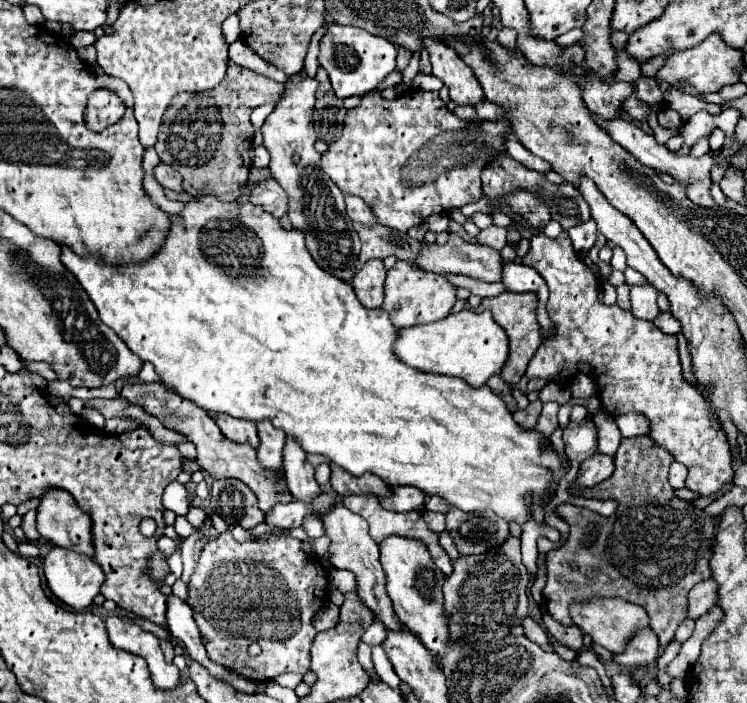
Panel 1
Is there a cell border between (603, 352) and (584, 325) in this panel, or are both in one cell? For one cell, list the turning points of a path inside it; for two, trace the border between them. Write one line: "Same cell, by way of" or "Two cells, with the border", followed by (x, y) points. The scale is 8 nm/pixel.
Same cell, by way of (596, 346)

